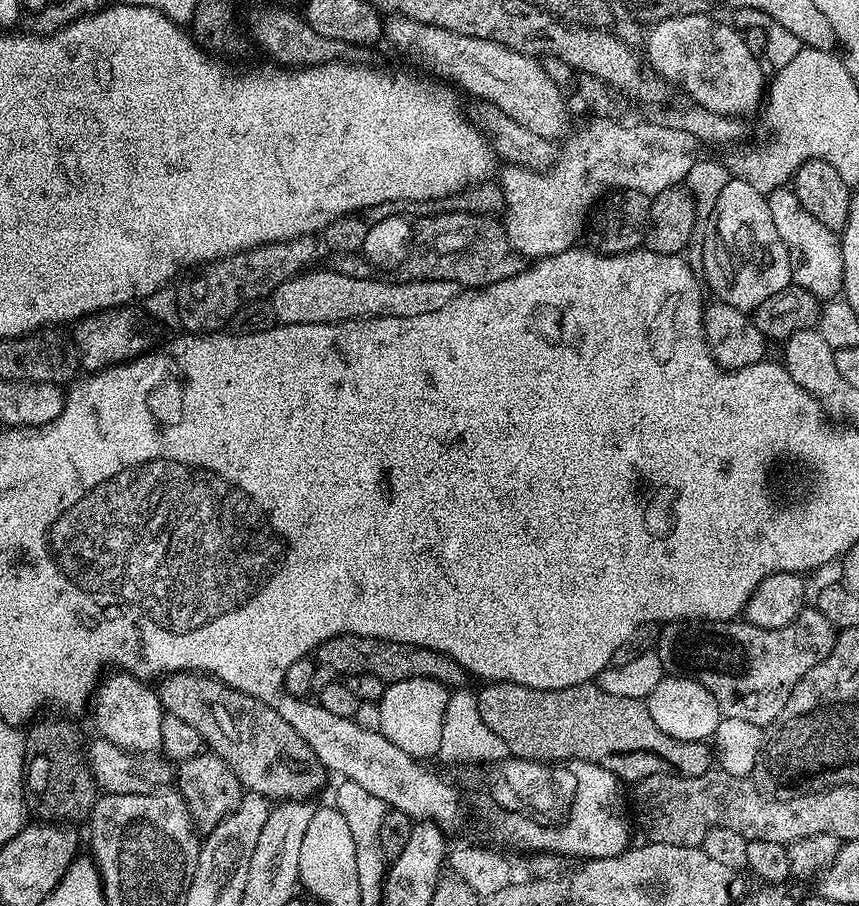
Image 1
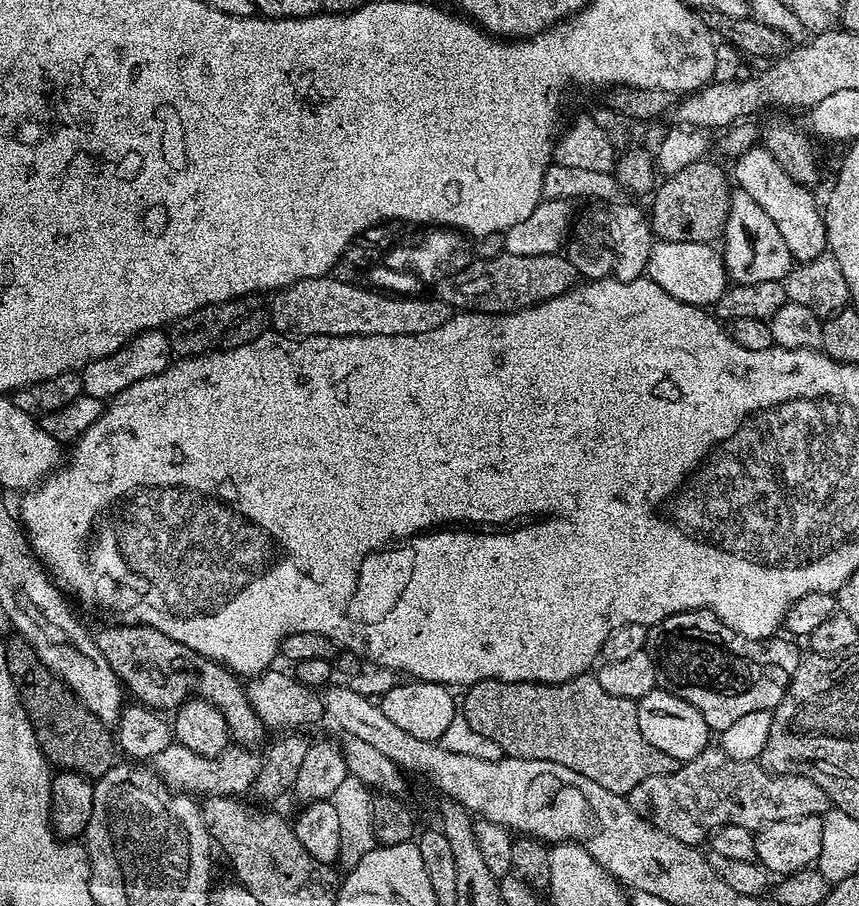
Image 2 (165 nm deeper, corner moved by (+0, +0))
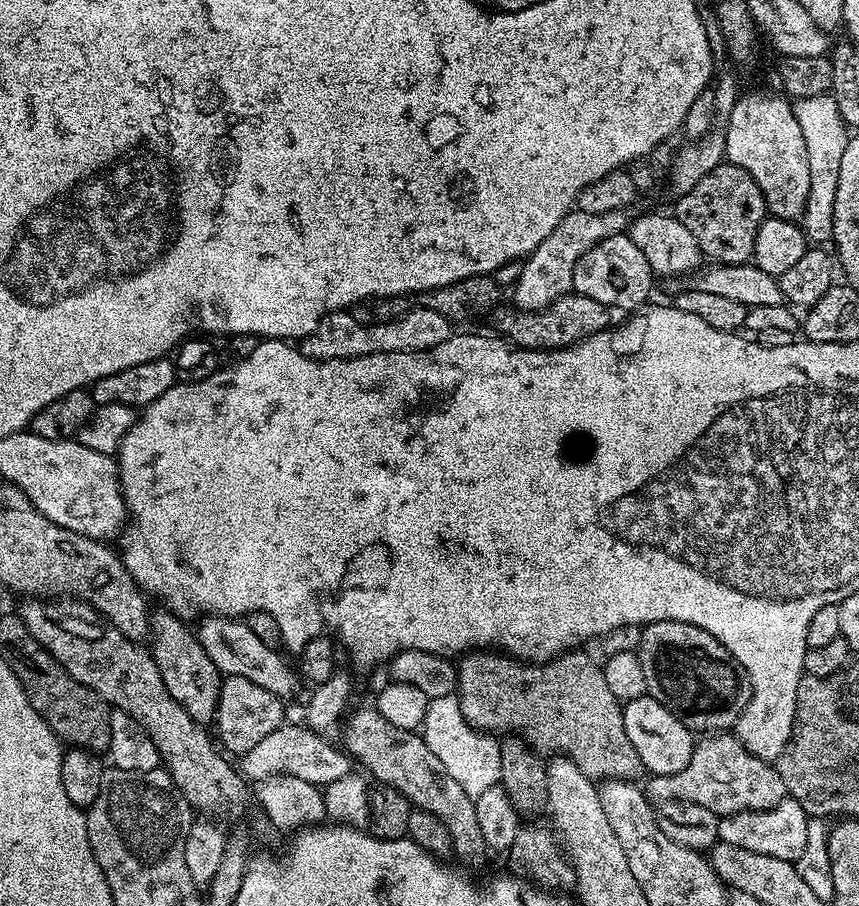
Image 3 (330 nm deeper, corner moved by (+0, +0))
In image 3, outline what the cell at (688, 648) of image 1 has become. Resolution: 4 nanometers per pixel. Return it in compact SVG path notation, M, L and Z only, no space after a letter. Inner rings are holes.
M659 620L643 625L640 633L638 655L642 671L646 674L647 695L654 697L662 706L674 709L687 728L696 734L711 734L728 730L735 725L746 702L752 697L752 683L733 660L730 650L718 642L705 628L699 628L677 620Z

